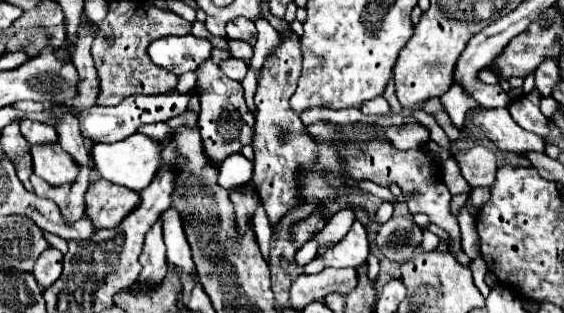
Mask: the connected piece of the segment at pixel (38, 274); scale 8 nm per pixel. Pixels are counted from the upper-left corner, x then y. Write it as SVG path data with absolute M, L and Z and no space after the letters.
M49 247L37 259L33 275L35 275L37 283L43 289L47 289L51 283L55 283L59 279L61 271L63 271L63 253L59 249L55 249L55 247Z

